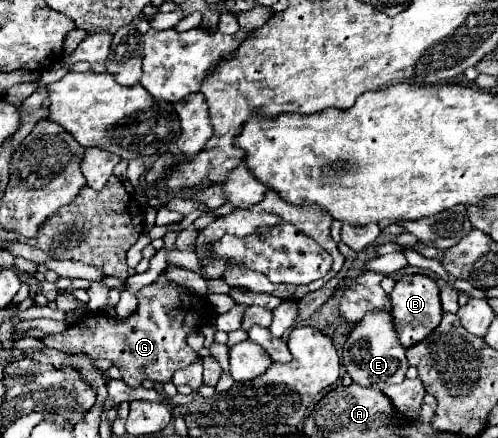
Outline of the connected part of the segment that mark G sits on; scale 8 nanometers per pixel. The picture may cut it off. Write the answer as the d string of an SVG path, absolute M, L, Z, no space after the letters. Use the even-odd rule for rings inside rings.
M164 274L150 286L138 290L138 310L122 322L116 322L108 316L84 316L78 324L68 326L62 334L48 334L42 338L46 348L62 350L66 354L88 354L92 360L108 358L116 368L120 368L122 380L130 388L138 388L142 380L152 382L170 382L174 372L196 362L198 356L186 342L186 334L198 330L204 322L214 316L210 304L186 292L180 284L170 282Z

